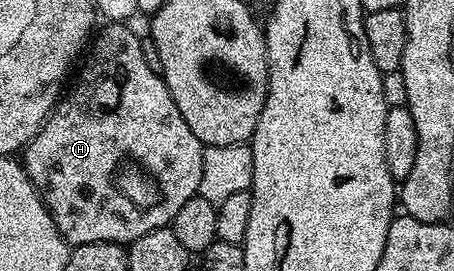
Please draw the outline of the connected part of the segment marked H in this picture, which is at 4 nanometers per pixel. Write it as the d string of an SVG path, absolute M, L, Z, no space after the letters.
M108 23L105 26L101 33L99 30L95 34L94 40L87 50L86 60L79 66L79 69L81 68L80 78L77 79L76 86L72 90L69 88L57 101L56 106L52 108L52 113L48 116L47 121L44 122L44 126L41 127L40 134L31 138L25 144L28 146L24 149L24 157L22 156L22 164L26 175L34 183L40 200L43 201L44 206L50 211L58 231L64 236L64 240L68 242L69 246L72 247L98 243L99 241L112 241L124 247L134 239L138 239L150 231L171 226L174 215L178 215L180 208L190 198L199 194L199 184L203 179L205 146L200 144L200 141L194 135L194 131L190 131L186 119L182 119L182 111L178 111L178 103L174 103L164 78L160 76L157 70L150 67L150 63L146 63L146 55L142 55L141 38L136 38L127 29L129 27L127 24Z

